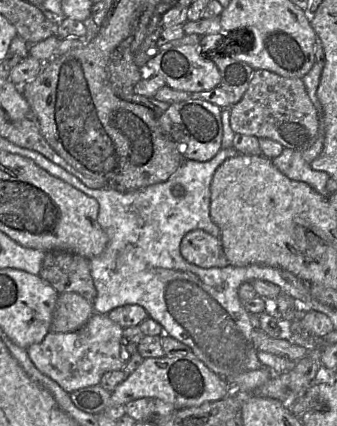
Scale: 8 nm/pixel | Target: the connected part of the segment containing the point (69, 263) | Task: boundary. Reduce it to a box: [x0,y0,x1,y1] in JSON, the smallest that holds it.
[39,251,97,305]

